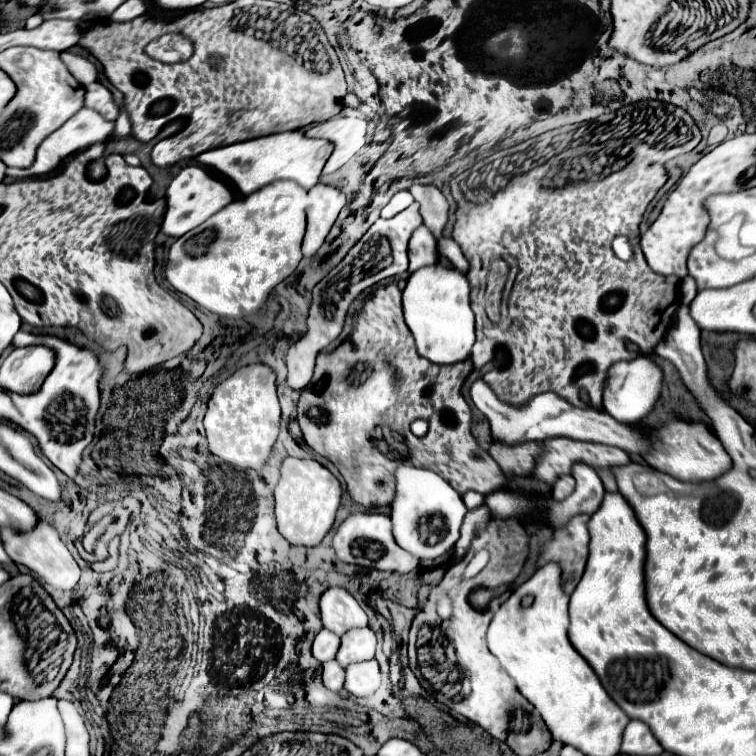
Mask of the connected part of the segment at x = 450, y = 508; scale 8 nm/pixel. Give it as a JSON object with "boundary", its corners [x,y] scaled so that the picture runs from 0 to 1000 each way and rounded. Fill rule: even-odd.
{"boundary":[[[529,615],[524,620],[524,657],[516,665],[519,708],[534,729],[569,745],[593,734],[608,710],[614,681],[619,679],[606,649],[579,626],[548,615]]]}

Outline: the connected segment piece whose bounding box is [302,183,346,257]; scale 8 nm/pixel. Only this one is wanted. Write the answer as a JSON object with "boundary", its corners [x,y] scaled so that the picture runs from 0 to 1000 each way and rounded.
{"boundary":[[[421,242],[407,253],[410,274],[407,274],[407,303],[399,321],[399,337],[413,340],[423,324],[429,321],[431,311],[437,308],[447,282],[458,271],[458,261],[450,250],[439,245]]]}

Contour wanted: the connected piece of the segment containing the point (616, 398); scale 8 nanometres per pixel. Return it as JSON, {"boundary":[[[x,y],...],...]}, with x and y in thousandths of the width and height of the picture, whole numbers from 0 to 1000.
{"boundary":[[[841,472],[833,478],[817,478],[812,485],[804,488],[804,501],[799,504],[799,533],[796,541],[804,544],[804,549],[815,552],[823,560],[839,560],[849,554],[865,530],[873,522],[873,507],[876,507],[876,491],[868,485],[865,478],[854,472]]]}

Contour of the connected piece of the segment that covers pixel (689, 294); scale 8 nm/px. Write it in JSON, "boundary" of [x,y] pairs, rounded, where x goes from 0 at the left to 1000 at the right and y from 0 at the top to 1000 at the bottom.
{"boundary":[[[907,364],[905,369],[902,369],[902,382],[899,382],[899,388],[902,388],[902,401],[913,401],[918,393],[921,393],[921,374],[918,374],[918,369],[913,366],[913,364]]]}

